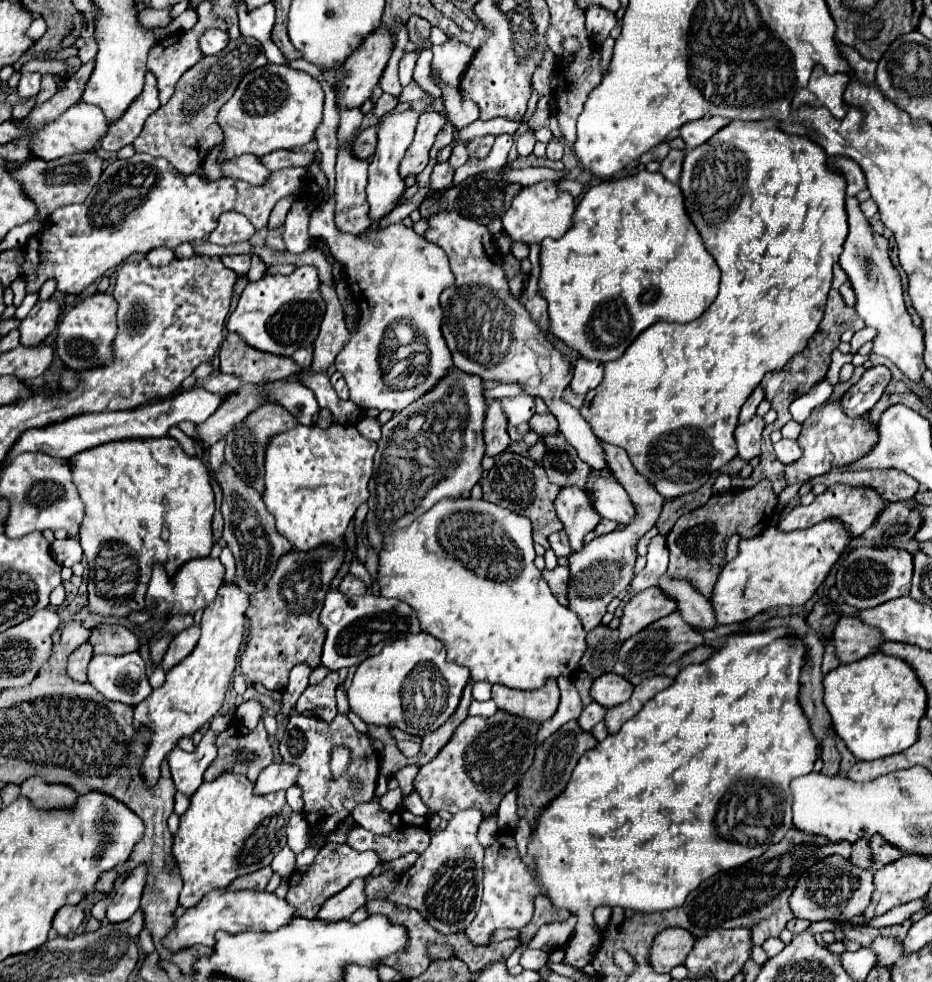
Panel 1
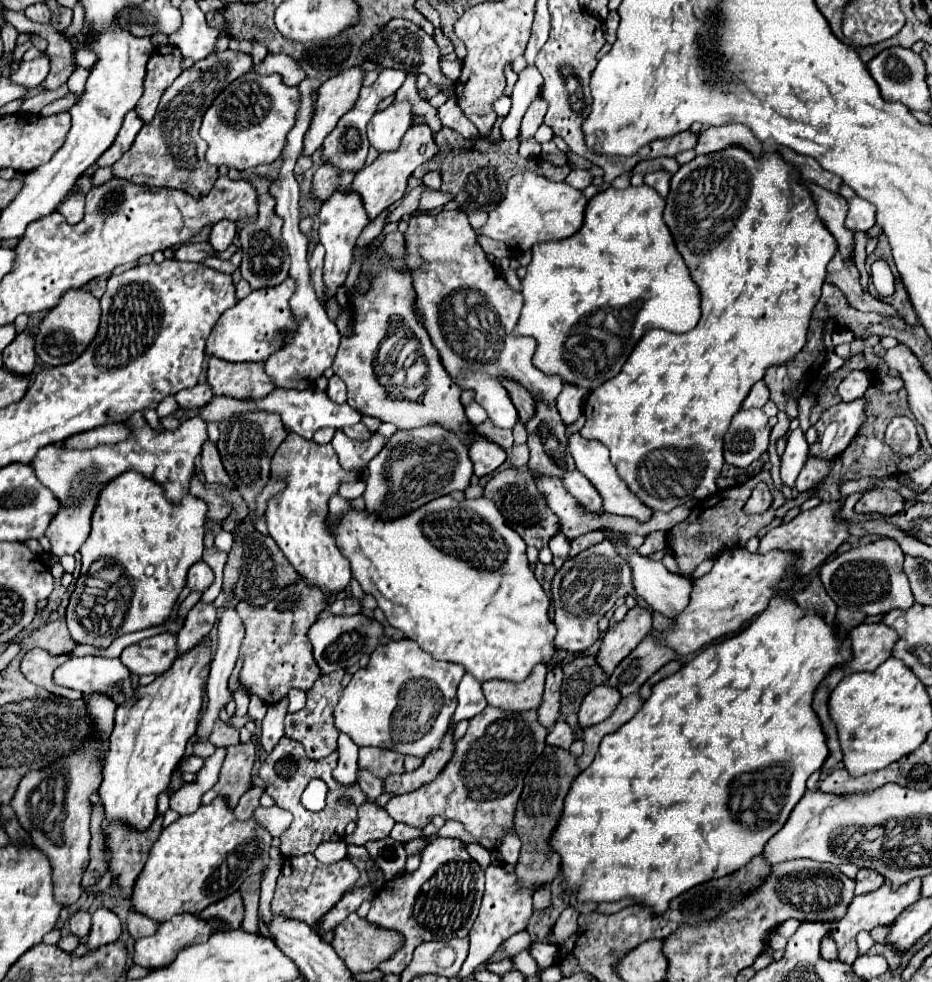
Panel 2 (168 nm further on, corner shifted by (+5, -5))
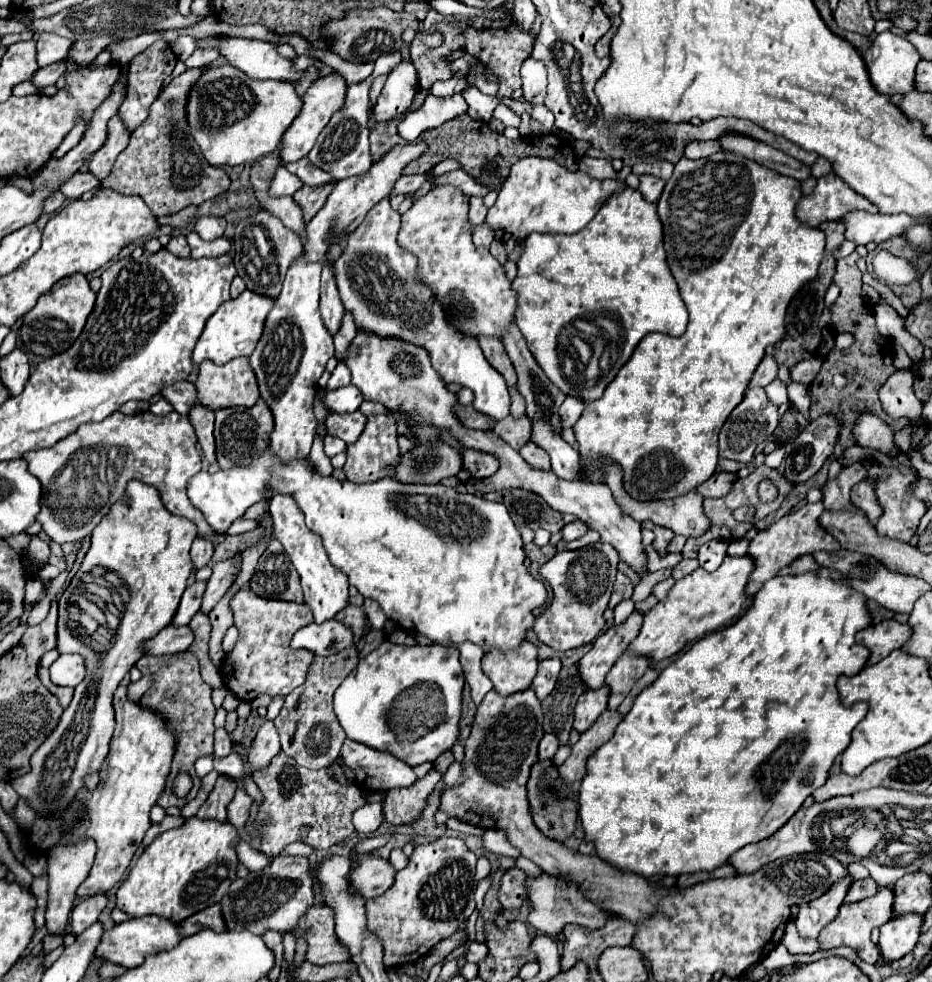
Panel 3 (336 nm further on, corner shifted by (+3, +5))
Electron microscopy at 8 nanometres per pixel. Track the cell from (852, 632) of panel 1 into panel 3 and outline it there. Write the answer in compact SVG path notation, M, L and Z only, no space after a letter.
M885 619L877 625L869 625L857 633L857 643L871 651L869 663L879 663L893 649L899 649L911 637L911 627L895 619Z

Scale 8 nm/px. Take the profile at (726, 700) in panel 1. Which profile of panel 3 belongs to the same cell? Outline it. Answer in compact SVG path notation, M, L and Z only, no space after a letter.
M829 569L797 577L777 575L769 579L761 587L761 591L757 591L753 607L749 607L745 615L741 615L733 625L725 627L723 631L709 633L697 643L693 643L679 659L675 659L667 669L663 669L663 673L655 679L653 685L649 685L637 695L631 711L615 729L615 735L589 757L587 773L581 781L581 791L579 791L581 827L585 829L585 841L591 841L595 845L595 851L601 859L609 861L617 869L639 873L645 879L659 873L683 875L695 871L713 871L725 865L727 859L741 847L773 835L797 813L803 801L819 785L825 783L827 771L833 765L835 757L851 743L853 729L867 715L867 703L855 703L853 707L843 707L839 703L839 693L835 687L839 675L859 673L869 659L869 651L863 645L857 645L855 633L869 627L871 619L865 609L865 599L851 599L851 595L853 589L841 581L839 573Z

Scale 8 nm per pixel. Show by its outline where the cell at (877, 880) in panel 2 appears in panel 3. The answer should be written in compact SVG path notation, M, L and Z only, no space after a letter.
M867 877L867 879L863 879L863 881L853 881L853 883L851 883L849 893L845 895L845 901L847 901L847 903L851 903L851 901L861 901L861 899L871 897L871 895L875 895L875 893L877 893L877 883L875 883L871 877Z

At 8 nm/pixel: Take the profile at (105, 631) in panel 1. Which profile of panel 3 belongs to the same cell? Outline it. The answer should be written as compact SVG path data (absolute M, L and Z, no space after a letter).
M167 625L153 639L147 639L143 643L143 651L145 655L161 657L161 655L173 655L177 651L185 651L191 643L193 643L193 631L189 627Z

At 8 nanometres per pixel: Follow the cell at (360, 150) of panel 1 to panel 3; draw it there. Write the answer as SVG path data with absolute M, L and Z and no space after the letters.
M303 185L295 195L293 199L297 201L297 205L303 209L303 217L305 221L313 219L313 215L325 205L329 193L333 191L333 185L321 185L321 187L307 187Z

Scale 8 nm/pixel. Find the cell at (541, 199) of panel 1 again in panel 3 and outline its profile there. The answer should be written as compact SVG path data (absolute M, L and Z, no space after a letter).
M525 157L511 167L507 181L503 183L495 205L489 209L485 223L495 231L495 239L501 243L513 239L523 241L529 233L577 233L599 211L603 201L625 185L613 179L591 179L585 173L569 171L553 159Z

